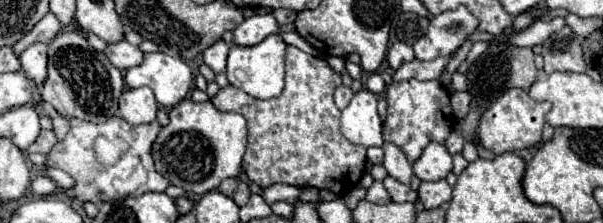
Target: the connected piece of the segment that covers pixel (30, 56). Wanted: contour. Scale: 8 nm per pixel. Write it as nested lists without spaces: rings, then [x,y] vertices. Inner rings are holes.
[[[33,44],[21,56],[23,72],[39,86],[47,78],[47,44]]]

